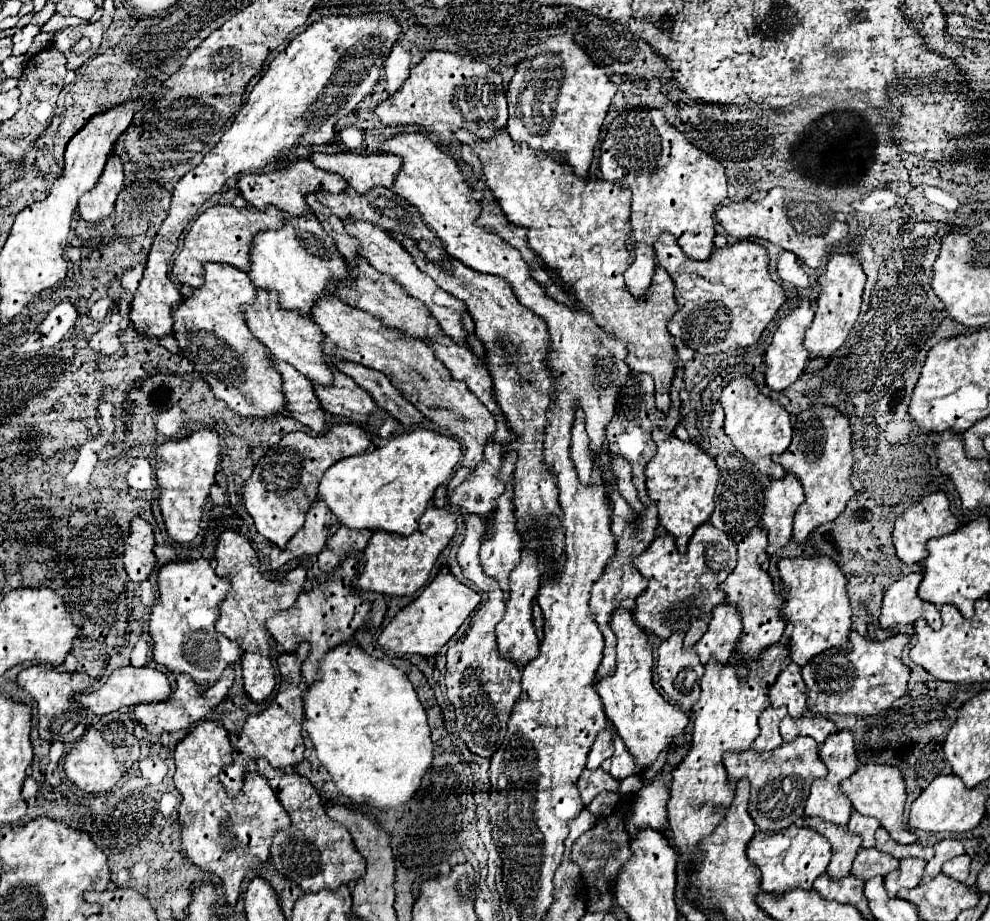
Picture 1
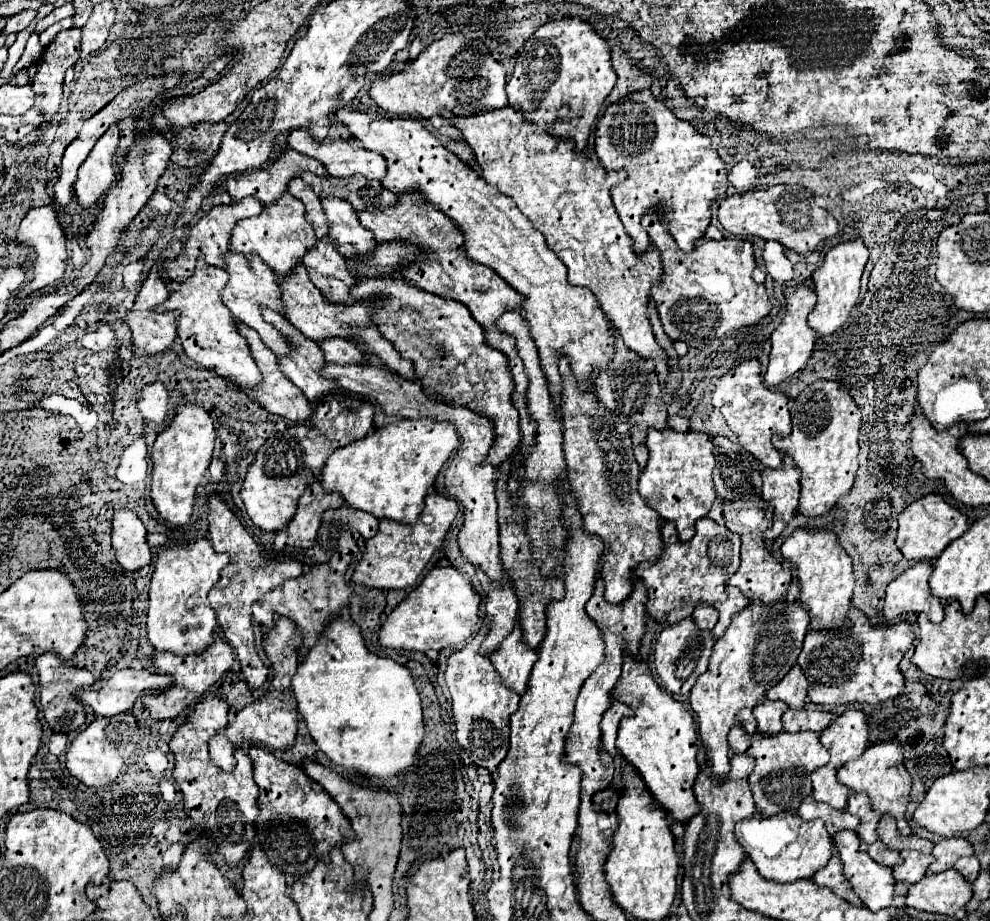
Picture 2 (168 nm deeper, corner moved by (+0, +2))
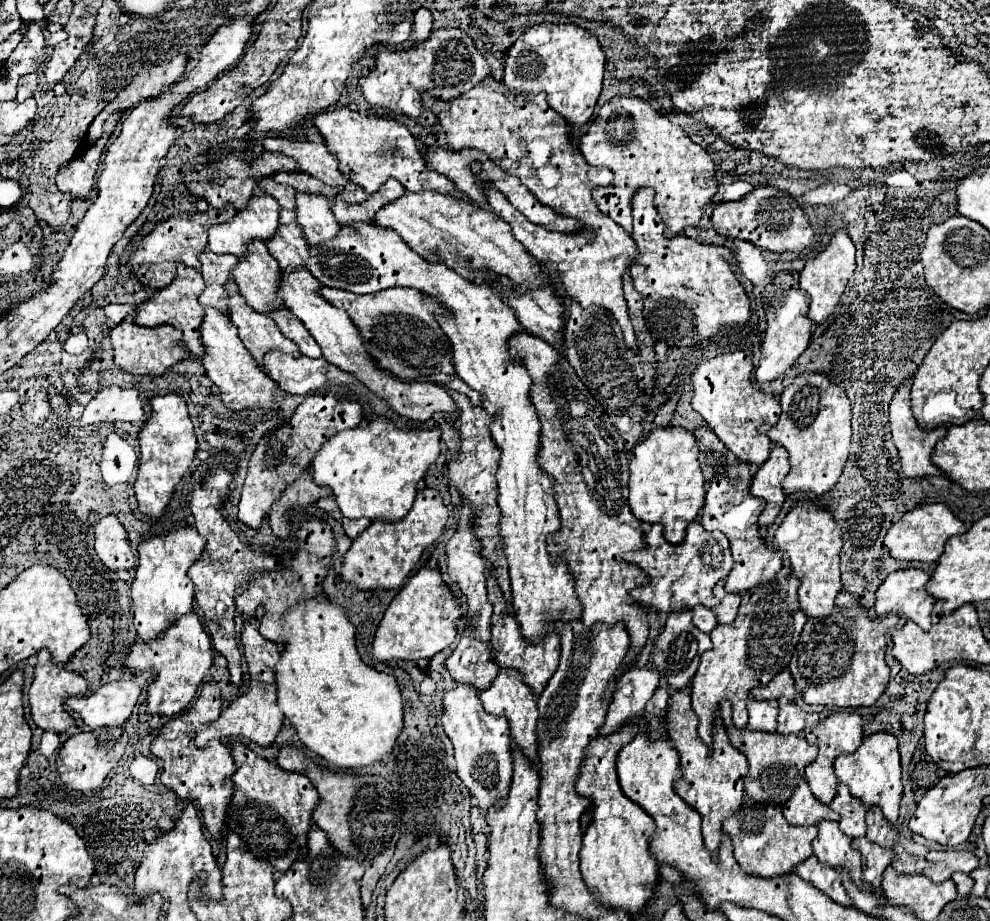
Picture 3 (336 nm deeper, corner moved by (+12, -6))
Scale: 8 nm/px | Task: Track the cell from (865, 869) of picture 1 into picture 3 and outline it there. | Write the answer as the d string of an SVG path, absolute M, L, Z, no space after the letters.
M866 837L854 839L852 847L858 849L862 853L862 857L864 857L864 861L862 861L862 865L864 865L862 881L872 883L874 887L880 887L884 869L894 861L894 851L892 849L882 849L880 845L868 841Z

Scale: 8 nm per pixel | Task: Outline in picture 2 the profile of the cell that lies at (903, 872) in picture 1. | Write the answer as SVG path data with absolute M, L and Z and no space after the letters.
M902 851L902 863L892 867L894 879L896 881L906 881L906 883L918 883L924 875L928 865L934 861L932 855L924 855L920 851Z

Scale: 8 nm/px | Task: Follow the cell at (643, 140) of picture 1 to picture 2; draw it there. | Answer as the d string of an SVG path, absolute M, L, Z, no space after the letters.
M644 89L608 105L604 117L596 123L594 139L596 155L608 171L628 171L628 179L612 189L612 201L626 233L634 239L636 253L644 253L650 245L650 237L640 225L644 211L650 209L664 209L666 229L682 251L692 251L694 241L704 237L710 225L712 199L726 197L728 189L726 165L712 147L710 137L678 119L662 101Z

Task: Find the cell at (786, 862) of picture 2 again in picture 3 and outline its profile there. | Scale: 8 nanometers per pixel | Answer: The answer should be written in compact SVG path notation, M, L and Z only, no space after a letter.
M750 797L744 799L740 811L736 815L728 817L722 827L732 839L734 857L736 857L738 865L742 867L742 871L746 875L756 875L756 877L762 877L762 879L776 879L776 877L792 873L796 869L796 865L800 865L800 861L806 861L810 855L814 855L812 853L812 839L818 835L818 827L796 827L796 825L790 825L784 819L780 809L776 809L774 805L756 805Z

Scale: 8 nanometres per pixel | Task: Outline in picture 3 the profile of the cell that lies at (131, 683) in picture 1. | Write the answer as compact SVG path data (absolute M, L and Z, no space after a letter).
M138 679L112 681L102 685L88 697L68 697L68 709L76 711L90 729L120 727L132 715L132 709L142 693Z

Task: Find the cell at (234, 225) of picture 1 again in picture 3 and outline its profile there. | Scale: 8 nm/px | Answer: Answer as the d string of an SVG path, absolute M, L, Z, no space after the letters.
M228 205L224 207L222 211L220 209L208 209L206 213L192 213L192 215L178 215L178 217L170 217L168 221L160 223L150 235L146 235L136 251L132 253L130 257L130 265L136 273L136 277L148 285L148 287L154 287L154 289L162 289L166 285L170 285L174 281L174 273L176 273L176 265L178 265L178 259L180 255L192 247L194 253L200 253L206 249L206 243L208 243L208 229L214 227L214 225L220 225L220 223L226 223L230 221L232 217L236 215L236 209L234 205Z

